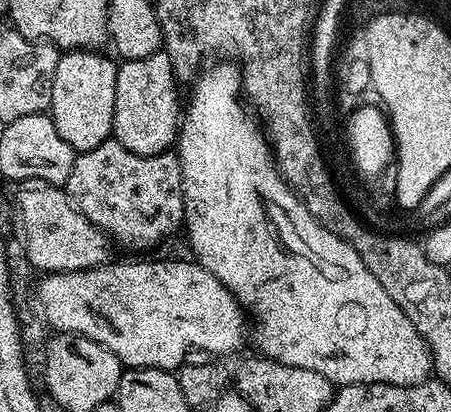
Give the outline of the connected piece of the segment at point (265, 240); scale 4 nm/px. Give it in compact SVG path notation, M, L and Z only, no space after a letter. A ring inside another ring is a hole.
M233 62L225 63L229 64L217 64L214 68L206 67L192 81L193 93L189 96L189 105L186 108L184 105L183 119L179 124L179 135L175 141L175 151L181 163L183 190L185 191L183 233L185 232L186 238L189 239L189 248L193 251L192 259L203 265L215 278L219 278L219 282L223 282L223 286L227 286L229 293L241 303L242 309L251 317L251 340L253 336L253 344L257 347L254 349L268 360L283 362L287 366L303 366L303 370L315 370L315 374L323 374L323 378L327 378L335 386L342 384L415 386L430 379L433 360L429 357L429 348L423 342L419 330L415 330L415 326L411 326L411 318L407 318L407 314L403 314L403 310L399 310L399 306L395 306L391 294L387 294L387 290L383 290L383 286L375 279L375 274L371 274L371 270L367 270L367 266L363 266L363 258L359 258L356 250L343 238L339 238L331 230L324 228L313 217L311 210L307 210L307 206L303 206L296 191L290 188L282 178L262 125L254 119L250 109L243 103L241 73L238 65Z

